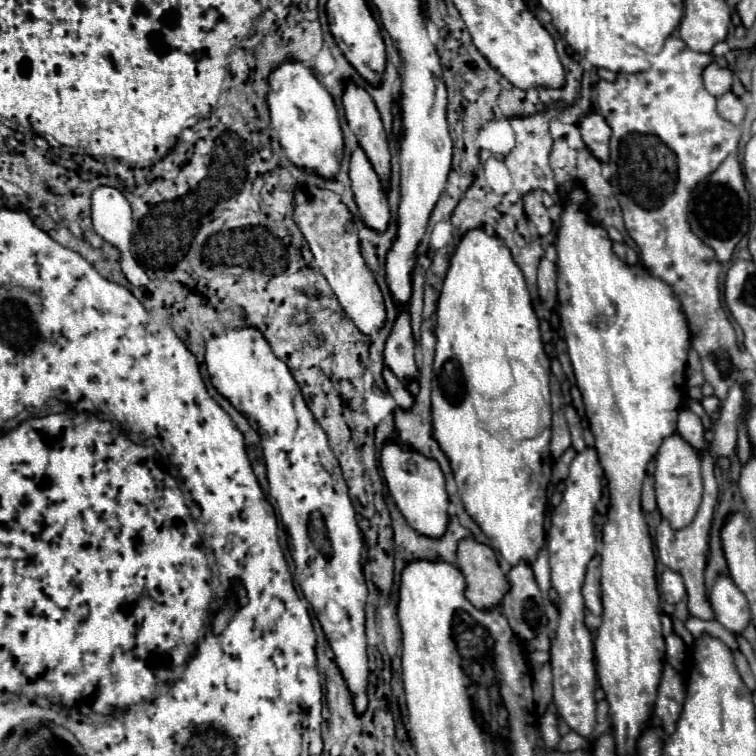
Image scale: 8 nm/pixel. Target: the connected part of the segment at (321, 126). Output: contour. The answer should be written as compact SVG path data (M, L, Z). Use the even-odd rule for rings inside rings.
M284 61L270 73L268 85L272 139L282 145L290 163L296 167L312 169L314 173L324 177L336 175L344 151L342 129L334 101L318 83L312 69L308 69L300 61Z

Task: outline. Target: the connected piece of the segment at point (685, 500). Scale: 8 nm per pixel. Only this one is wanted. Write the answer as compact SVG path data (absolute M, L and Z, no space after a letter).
M678 433L666 437L656 455L656 501L664 519L672 529L686 527L698 513L702 501L702 481L700 481L700 453L688 445Z

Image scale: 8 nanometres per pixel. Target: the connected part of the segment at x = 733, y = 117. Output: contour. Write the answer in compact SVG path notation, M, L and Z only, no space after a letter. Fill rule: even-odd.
M732 91L724 93L720 99L718 99L718 113L720 117L724 117L726 121L730 121L732 125L740 125L742 119L744 119L744 103L738 95L734 95Z

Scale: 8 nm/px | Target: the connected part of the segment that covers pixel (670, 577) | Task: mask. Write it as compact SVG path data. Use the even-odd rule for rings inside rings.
M664 571L659 578L659 592L664 601L676 605L686 599L684 579L676 571Z

